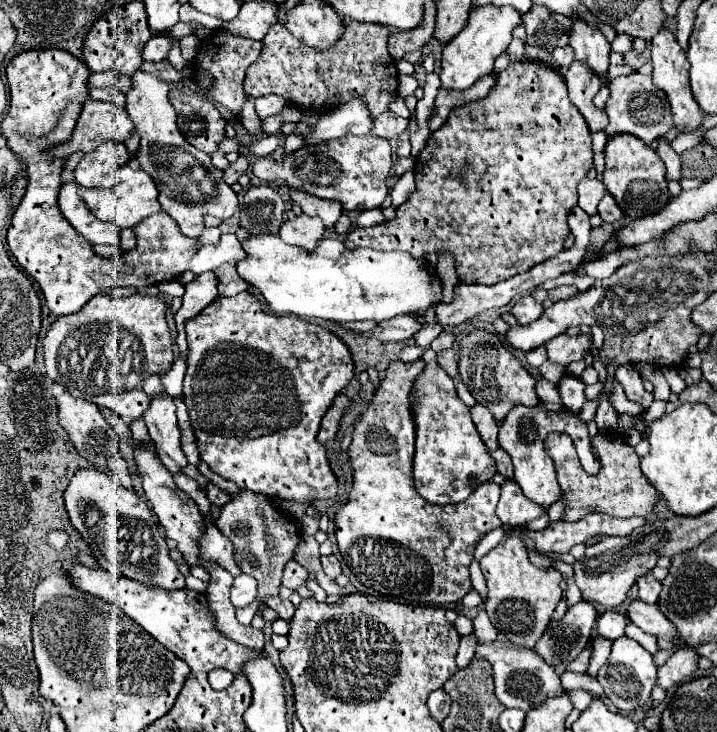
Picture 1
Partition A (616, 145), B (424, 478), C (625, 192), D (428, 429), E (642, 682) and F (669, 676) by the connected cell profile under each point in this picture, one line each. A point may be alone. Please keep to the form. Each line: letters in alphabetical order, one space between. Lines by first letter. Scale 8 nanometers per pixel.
A C
B D
E
F

